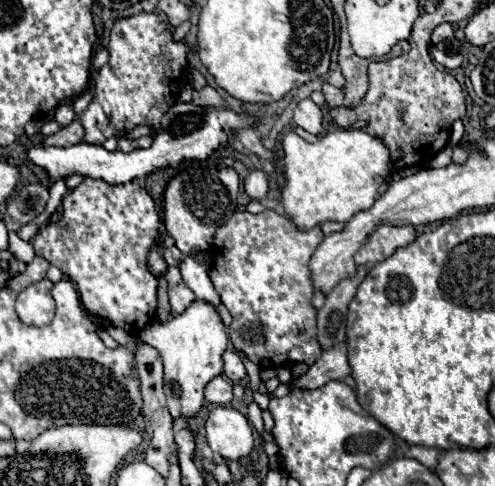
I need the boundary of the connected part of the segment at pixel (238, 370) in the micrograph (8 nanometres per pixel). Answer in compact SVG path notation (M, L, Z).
M226 350L222 360L224 360L224 376L228 380L238 382L238 380L242 380L246 376L246 368L242 364L242 358L234 350Z

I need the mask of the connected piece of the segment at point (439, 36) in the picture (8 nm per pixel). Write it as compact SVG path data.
M448 22L436 26L436 30L432 32L432 44L440 42L440 40L450 40L450 38L454 38L454 28Z

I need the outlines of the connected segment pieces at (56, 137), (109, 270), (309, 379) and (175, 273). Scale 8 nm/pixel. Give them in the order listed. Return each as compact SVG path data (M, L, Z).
M72 122L70 126L60 128L56 134L46 136L44 146L72 146L82 142L82 136L84 136L84 128L78 122Z
M84 178L62 202L64 216L40 228L34 252L74 282L88 314L108 320L112 326L138 334L156 314L156 276L148 270L148 252L158 238L160 216L150 194L136 182L110 186Z
M346 344L334 346L328 352L322 352L320 360L316 360L306 374L298 376L290 382L290 390L302 388L302 390L314 390L330 380L344 380L350 374L350 366L346 360Z
M168 267L164 277L168 281L169 291L168 298L170 298L170 312L172 314L180 314L184 312L192 300L196 298L194 292L190 292L190 288L182 282L182 277L178 267Z

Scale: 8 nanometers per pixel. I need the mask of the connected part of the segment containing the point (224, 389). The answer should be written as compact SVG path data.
M222 376L212 378L206 388L204 388L204 396L208 402L214 404L228 404L232 400L232 382L228 382Z

